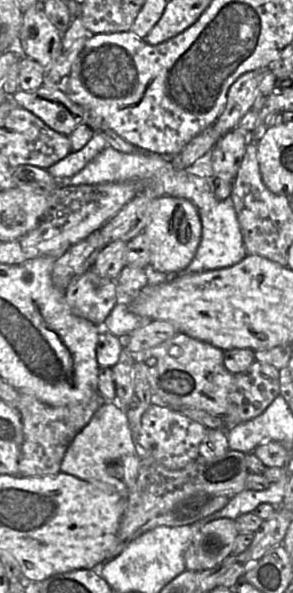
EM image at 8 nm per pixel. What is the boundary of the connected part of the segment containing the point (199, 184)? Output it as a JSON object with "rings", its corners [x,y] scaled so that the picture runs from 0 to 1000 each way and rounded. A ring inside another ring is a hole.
{"rings":[[[369,245],[242,300],[239,312],[464,305],[481,312],[474,329],[498,329],[519,336],[553,331],[642,336],[683,358],[689,398],[666,433],[621,460],[696,459],[809,445],[846,427],[829,411],[826,393],[788,331],[765,337],[744,337],[730,329],[727,310],[737,297],[724,287],[717,256],[703,258],[655,280],[621,287],[597,285],[587,280],[584,263],[590,261],[536,260],[488,253],[433,260]]]}

